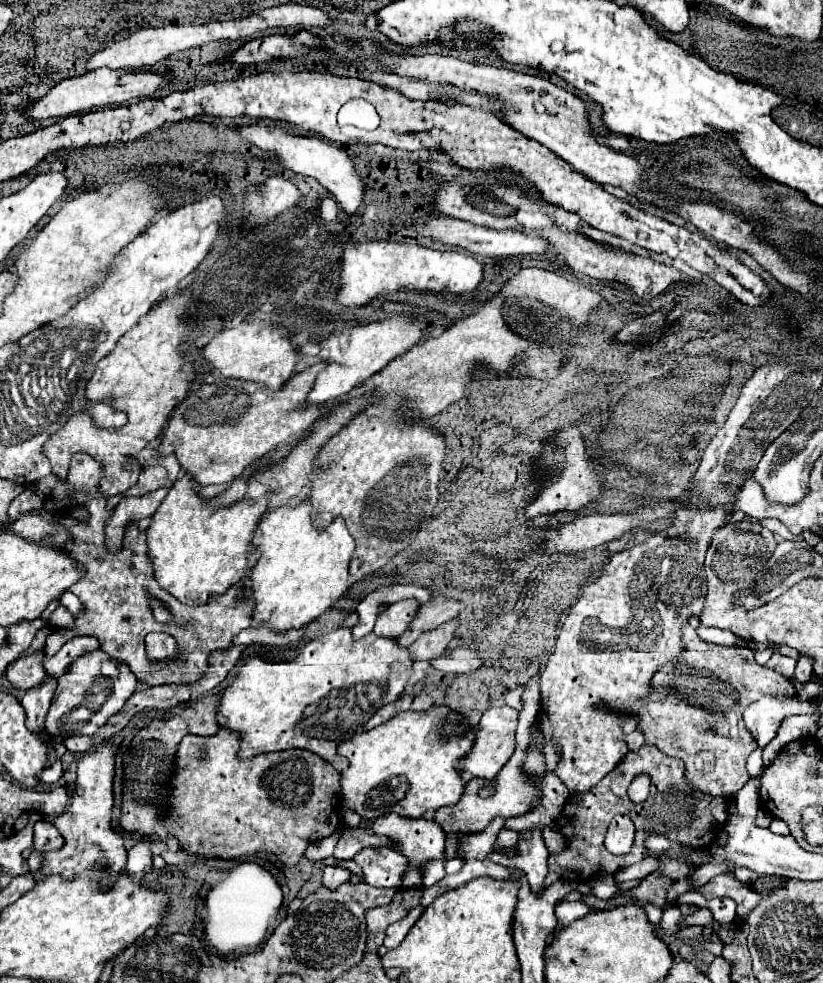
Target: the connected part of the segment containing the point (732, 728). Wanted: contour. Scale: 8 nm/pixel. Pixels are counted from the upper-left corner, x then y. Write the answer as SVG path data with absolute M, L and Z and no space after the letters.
M685 625L681 633L683 633L685 653L677 657L677 661L671 661L669 665L663 665L661 669L657 669L657 673L653 675L653 685L657 685L657 693L653 697L645 697L637 701L635 705L629 705L631 707L629 715L639 719L637 729L645 735L647 745L655 745L663 753L685 761L687 785L695 787L699 793L705 793L705 795L733 797L749 781L745 761L755 749L753 747L755 743L751 743L751 735L745 735L745 729L743 729L745 723L741 721L745 707L763 695L789 697L795 693L795 687L791 679L755 663L751 649L741 649L735 645L725 647L725 645L705 643L697 637L691 625Z

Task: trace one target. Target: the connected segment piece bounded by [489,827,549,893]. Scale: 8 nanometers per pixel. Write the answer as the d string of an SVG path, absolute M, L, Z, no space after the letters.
M539 827L535 829L529 829L529 831L523 831L519 835L519 841L517 845L513 847L515 855L513 857L503 857L499 853L489 853L489 859L493 863L499 863L499 865L505 865L505 867L517 867L521 869L527 879L529 879L529 885L531 885L531 891L535 893L541 893L541 883L547 875L547 857L549 857L549 851L543 843L543 833Z

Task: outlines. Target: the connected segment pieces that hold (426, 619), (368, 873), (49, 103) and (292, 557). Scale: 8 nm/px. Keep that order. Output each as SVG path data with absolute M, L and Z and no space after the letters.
M441 595L433 597L431 603L421 605L417 617L413 619L413 623L405 631L405 635L397 637L397 645L399 647L409 647L421 633L425 633L429 629L437 629L437 625L443 625L445 621L453 619L461 609L463 609L463 603L461 601L445 599Z
M367 847L359 851L355 863L361 865L365 881L373 887L401 887L401 873L405 873L405 857L389 847Z
M93 69L81 77L71 77L55 85L43 99L35 101L31 107L23 111L23 117L29 119L51 119L51 117L67 117L79 111L89 111L89 109L103 109L103 107L117 107L125 105L131 99L143 99L151 97L157 89L167 85L171 81L171 73L161 75L161 73L129 73L129 71L119 71L119 69Z
M303 501L297 507L281 507L267 513L251 539L251 547L259 553L255 567L251 569L251 591L253 591L253 617L251 627L271 627L277 633L285 633L289 629L299 629L311 621L315 621L321 613L325 613L343 593L349 589L349 559L355 551L355 541L349 535L345 521L335 519L327 529L317 531L311 515L309 503Z

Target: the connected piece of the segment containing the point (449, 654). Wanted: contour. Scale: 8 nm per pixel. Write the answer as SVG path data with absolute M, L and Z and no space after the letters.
M467 647L446 650L441 657L431 661L431 665L439 671L449 671L449 673L459 673L459 675L477 671L479 667L483 667L483 663L485 661L479 657L479 653L475 653Z

